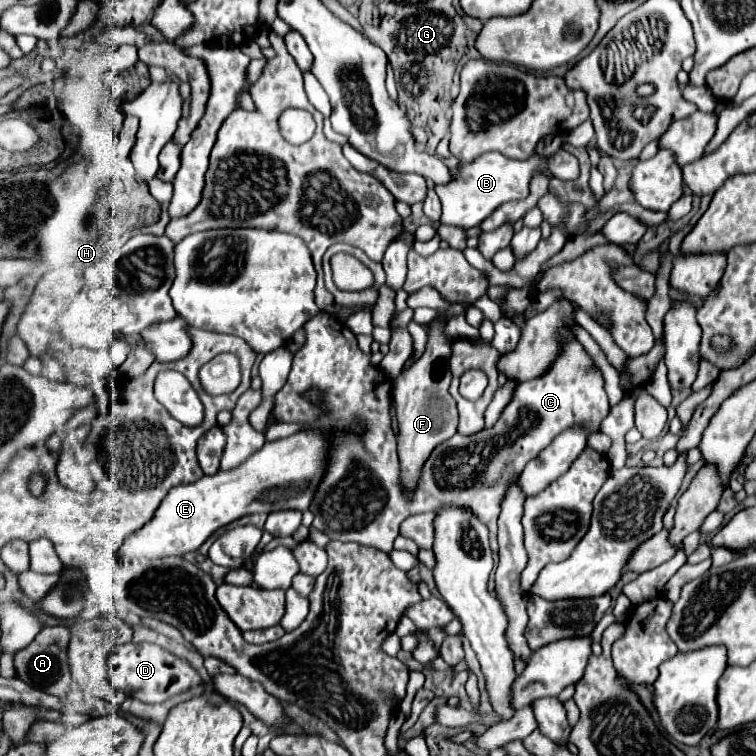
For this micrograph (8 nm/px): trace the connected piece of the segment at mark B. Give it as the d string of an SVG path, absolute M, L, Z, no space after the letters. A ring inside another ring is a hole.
M488 152L478 156L474 162L460 169L458 180L448 186L436 186L436 194L442 202L442 224L458 226L458 228L474 228L482 220L486 220L498 206L510 200L524 200L528 196L528 184L536 172L552 178L548 170L548 160L532 154L528 160L510 160L498 152Z

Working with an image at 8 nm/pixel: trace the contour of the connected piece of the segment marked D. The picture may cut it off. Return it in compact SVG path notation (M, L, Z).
M128 642L128 644L114 646L108 656L108 674L114 688L142 702L164 702L170 696L176 696L196 684L202 684L200 674L192 666L188 666L182 658L150 642L142 642L142 644Z

